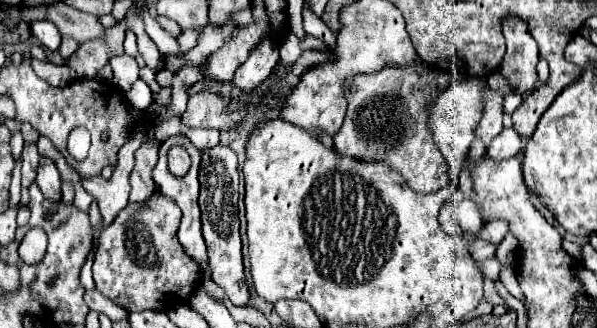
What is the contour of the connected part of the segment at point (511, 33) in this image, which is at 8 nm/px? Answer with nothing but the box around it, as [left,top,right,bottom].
[500,16,538,94]

